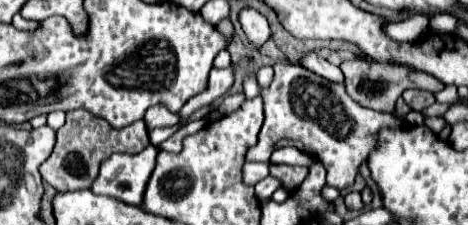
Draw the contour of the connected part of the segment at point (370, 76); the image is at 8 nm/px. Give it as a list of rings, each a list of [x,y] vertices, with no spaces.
[[[348,60],[342,66],[342,72],[346,76],[346,92],[356,100],[360,106],[386,112],[386,114],[396,114],[396,100],[402,96],[404,90],[408,88],[418,88],[418,90],[428,90],[428,92],[440,92],[442,82],[426,72],[410,70],[404,66],[394,66],[394,64],[370,64],[368,60]]]

